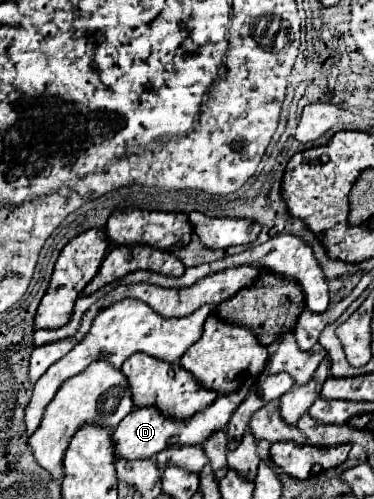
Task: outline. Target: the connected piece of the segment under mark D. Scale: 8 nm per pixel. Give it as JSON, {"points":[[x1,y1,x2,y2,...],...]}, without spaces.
{"points":[[246,380,242,384,242,388,234,394,226,394,226,396,218,396,214,404,210,404,206,410,198,412,196,416,188,418,188,420,170,420,166,416,162,416,156,408,138,408,134,412,130,412,118,426,116,430,112,432,112,446,114,446,114,456,116,460,148,460,148,458,154,458,158,452,162,452,164,448,170,448,170,446,198,446,198,444,204,444,214,432,222,430,232,412,238,408,238,404,246,398,248,394,248,388,252,386,250,380]]}

